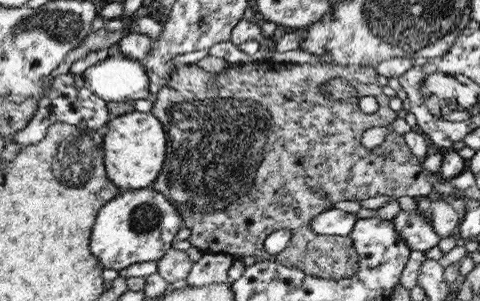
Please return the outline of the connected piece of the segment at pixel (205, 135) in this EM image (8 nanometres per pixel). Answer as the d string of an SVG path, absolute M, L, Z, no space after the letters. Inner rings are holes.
M253 62L251 64L231 65L227 67L227 70L221 70L215 74L209 74L205 70L201 70L199 66L195 64L187 64L187 66L179 66L173 73L173 78L169 81L169 84L159 90L159 93L152 98L154 104L151 114L155 115L157 119L161 120L164 125L164 130L168 133L168 150L166 158L169 158L169 162L165 162L165 174L163 170L161 178L157 178L157 186L155 184L151 187L153 190L160 191L161 194L166 195L176 209L183 215L185 221L185 228L189 228L190 236L188 238L191 246L195 246L204 253L227 253L231 256L237 256L237 258L243 259L245 256L253 256L257 261L273 261L278 262L288 267L297 267L299 270L304 270L310 275L320 276L325 279L337 279L337 278L349 278L360 269L360 257L359 253L355 250L353 242L351 242L350 236L335 236L335 235L323 235L317 234L315 230L312 230L311 224L315 220L316 216L324 213L326 210L332 209L337 202L341 200L365 200L366 198L373 198L373 196L428 196L433 190L433 182L427 180L427 174L423 174L423 166L419 157L411 158L411 150L405 142L403 135L395 133L395 131L387 131L384 136L384 142L381 145L376 146L373 149L366 149L361 143L361 135L368 128L375 128L375 126L386 127L393 123L398 117L395 111L389 107L390 98L383 93L382 86L377 82L378 74L375 66L358 67L358 66L342 66L327 64L281 64L279 62ZM333 78L343 78L347 82L351 83L353 89L355 89L355 96L349 99L343 99L341 101L333 101L325 99L320 88L323 88L323 84L327 84L329 80ZM364 96L373 96L379 103L379 110L375 114L365 114L359 108L359 99ZM281 228L287 228L292 231L291 239L288 242L286 249L278 254L269 254L263 247L265 238L271 232L275 230L281 230Z

